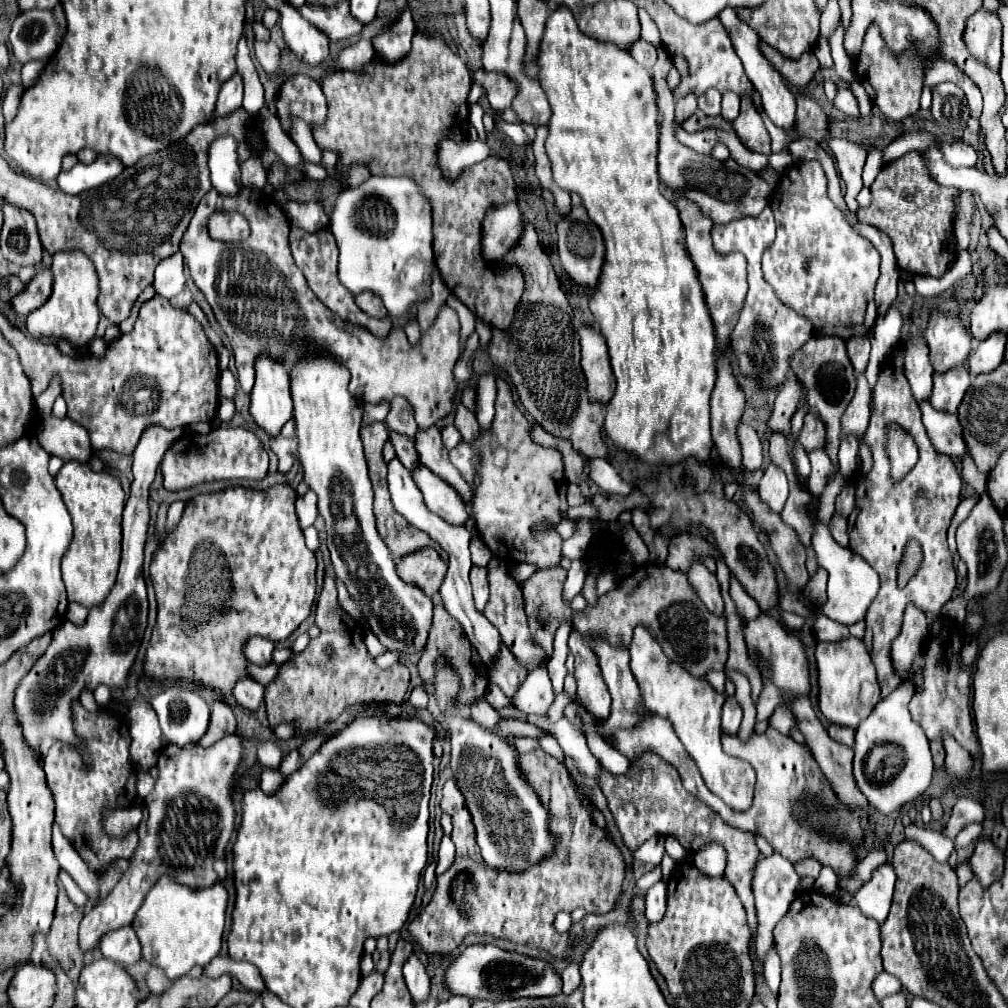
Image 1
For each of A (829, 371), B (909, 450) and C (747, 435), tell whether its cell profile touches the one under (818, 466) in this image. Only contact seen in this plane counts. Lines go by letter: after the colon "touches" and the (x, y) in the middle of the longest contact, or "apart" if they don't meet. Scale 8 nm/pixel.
A: touches (829, 458)
B: apart
C: apart

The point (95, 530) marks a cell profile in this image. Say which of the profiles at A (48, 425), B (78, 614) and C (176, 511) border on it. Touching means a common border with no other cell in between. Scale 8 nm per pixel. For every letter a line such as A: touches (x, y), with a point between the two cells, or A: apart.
A: touches (76, 460)
B: touches (80, 604)
C: apart

